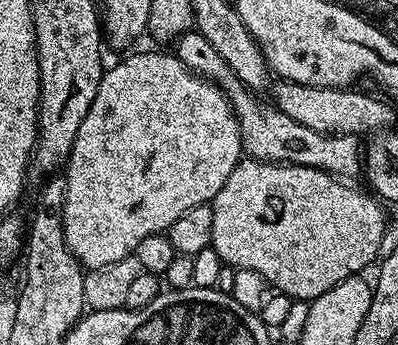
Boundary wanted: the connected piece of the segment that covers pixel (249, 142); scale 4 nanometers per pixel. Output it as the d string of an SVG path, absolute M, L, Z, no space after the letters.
M196 29L184 32L176 40L176 54L189 71L195 71L200 78L210 80L222 90L240 125L242 150L249 158L259 159L261 163L291 163L311 167L328 171L335 177L350 177L346 175L354 175L357 171L359 174L363 170L364 147L359 136L316 133L316 129L308 129L308 125L292 121L292 117L288 117L277 107L265 107L258 100L259 96L242 84L240 77L232 73L228 61L224 61L224 57L220 57L220 53L216 53L216 49L212 49L212 45L208 45L208 40Z

